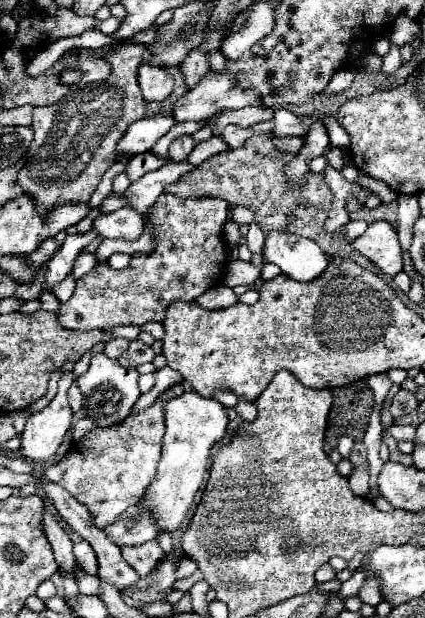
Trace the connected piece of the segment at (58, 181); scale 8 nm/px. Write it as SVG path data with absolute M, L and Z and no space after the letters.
M136 39L122 41L114 51L108 51L104 47L96 49L96 57L102 57L110 63L110 79L106 79L106 93L110 97L98 99L98 101L68 101L70 95L62 97L62 101L48 105L48 107L36 107L34 113L34 141L24 157L24 167L18 173L18 183L24 189L32 201L38 205L38 213L46 215L50 209L64 205L64 203L86 203L90 195L94 193L96 185L100 183L102 175L110 169L110 165L116 161L116 145L130 127L130 123L144 117L144 99L138 87L138 65L142 63L144 43L136 43Z

